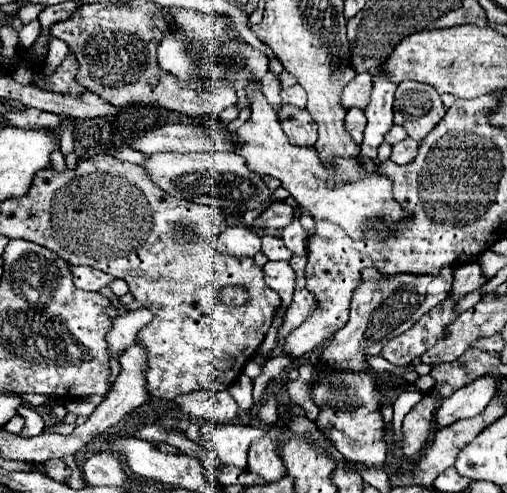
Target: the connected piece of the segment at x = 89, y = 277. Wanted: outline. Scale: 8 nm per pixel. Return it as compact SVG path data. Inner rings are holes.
M70 266L70 272L72 272L72 280L74 280L76 288L82 288L82 290L96 292L114 280L114 276L94 270L94 268L88 268L88 266Z

